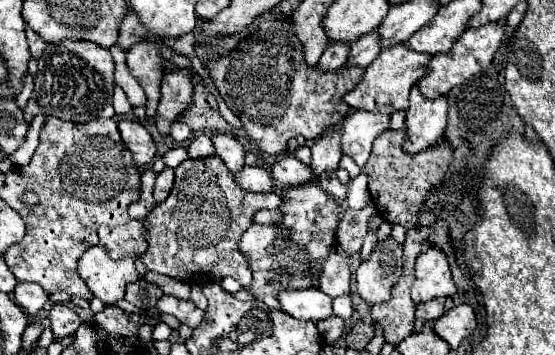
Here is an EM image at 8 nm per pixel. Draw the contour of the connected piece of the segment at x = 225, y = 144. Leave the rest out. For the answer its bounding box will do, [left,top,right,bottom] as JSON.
[213,134,243,172]

